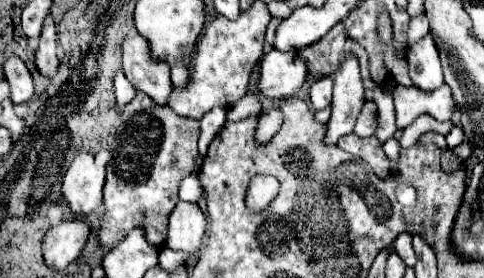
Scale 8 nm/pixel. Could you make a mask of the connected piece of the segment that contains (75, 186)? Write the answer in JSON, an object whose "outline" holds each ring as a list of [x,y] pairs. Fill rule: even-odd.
{"outline":[[[80,151],[62,183],[62,193],[68,199],[74,213],[90,213],[102,205],[102,189],[104,189],[106,167],[96,165],[94,155],[88,151]]]}

